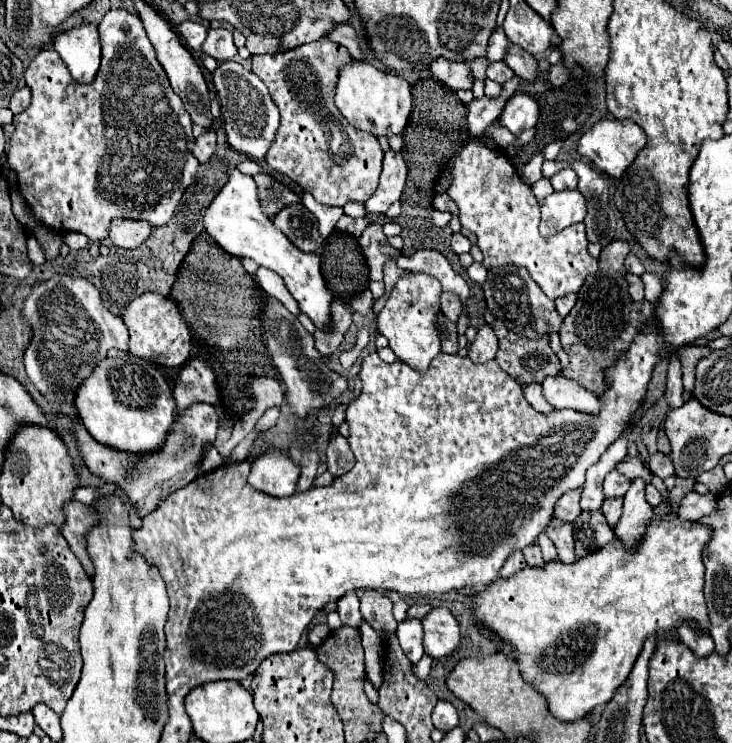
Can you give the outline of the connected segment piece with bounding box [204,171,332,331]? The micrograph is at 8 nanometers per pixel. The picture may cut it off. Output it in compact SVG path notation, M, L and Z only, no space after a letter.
M234 171L228 183L222 187L220 195L210 203L204 215L204 229L206 233L230 255L234 257L250 257L260 267L276 271L292 297L298 301L300 309L314 321L318 329L330 327L330 301L332 293L326 289L324 277L320 275L320 257L316 253L304 253L294 247L272 223L268 215L264 215L258 199L258 187L252 177Z

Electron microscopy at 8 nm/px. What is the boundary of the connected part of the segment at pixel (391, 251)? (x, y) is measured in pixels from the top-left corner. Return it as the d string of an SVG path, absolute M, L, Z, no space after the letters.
M378 223L368 225L368 229L360 235L360 245L364 247L364 257L368 259L372 281L382 281L384 263L388 263L390 259L398 259L402 255L386 241L386 235L382 233L382 225Z

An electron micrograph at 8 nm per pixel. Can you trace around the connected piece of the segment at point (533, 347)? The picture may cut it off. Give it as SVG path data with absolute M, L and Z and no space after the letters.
M496 323L494 331L498 335L498 365L520 385L542 383L548 375L560 373L560 361L544 339L520 339L504 325Z

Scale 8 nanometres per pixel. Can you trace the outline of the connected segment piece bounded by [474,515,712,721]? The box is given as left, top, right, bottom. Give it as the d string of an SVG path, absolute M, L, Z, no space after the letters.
M672 515L672 519L656 517L656 519L652 519L646 525L644 537L630 551L626 551L626 545L620 539L616 539L608 547L602 547L600 551L596 551L592 555L586 555L586 557L582 557L582 559L578 559L578 561L574 561L570 565L564 565L562 561L552 561L552 563L546 563L544 569L526 567L524 571L512 575L512 579L498 579L496 583L488 585L484 591L476 593L474 613L476 613L476 619L480 623L490 627L504 641L508 641L510 645L516 647L516 659L518 659L522 677L548 699L548 709L552 711L552 715L556 719L560 719L560 721L576 721L576 719L588 715L594 707L602 705L602 703L608 703L614 697L616 689L628 679L628 675L630 675L630 671L632 671L632 667L634 667L634 663L636 663L636 659L638 659L638 655L640 655L640 651L644 647L644 641L648 637L652 637L652 635L656 637L656 635L660 635L660 631L674 631L684 621L694 623L696 631L708 633L708 611L706 611L706 603L704 603L704 561L702 561L702 551L710 543L710 539L712 539L712 529L702 525L702 523L698 523L698 521L680 521L678 515Z

